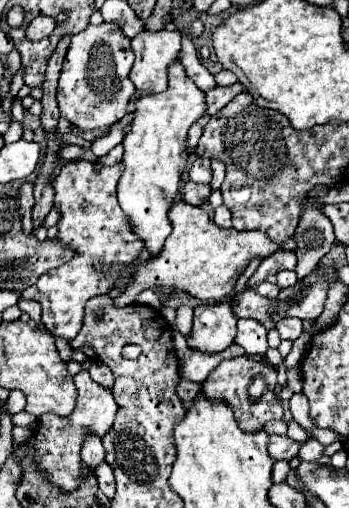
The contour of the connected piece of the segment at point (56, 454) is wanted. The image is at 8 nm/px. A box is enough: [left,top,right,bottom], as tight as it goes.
[34,371,118,491]

